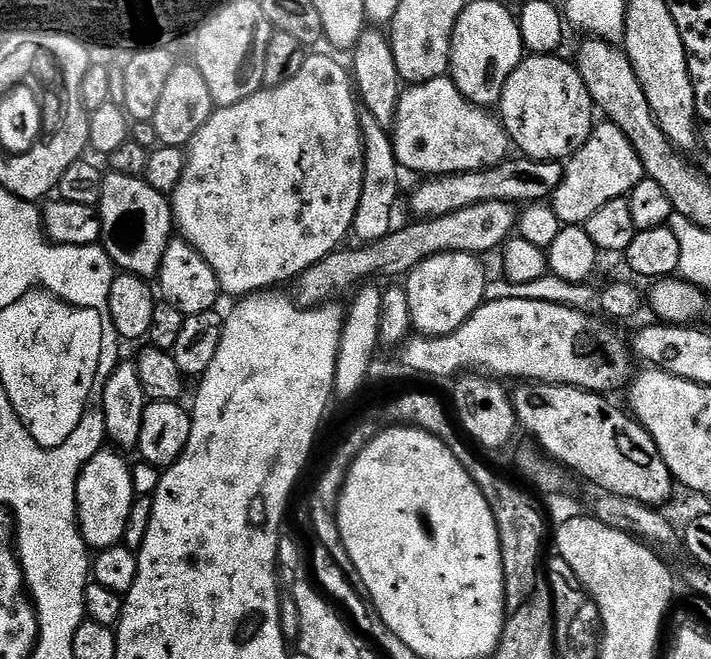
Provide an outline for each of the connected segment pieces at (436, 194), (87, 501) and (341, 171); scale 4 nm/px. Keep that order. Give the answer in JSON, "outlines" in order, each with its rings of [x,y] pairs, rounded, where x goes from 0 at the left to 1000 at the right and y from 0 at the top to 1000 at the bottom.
{"outlines":[[[[741,240],[730,244],[727,255],[716,252],[679,263],[662,263],[660,267],[627,267],[623,270],[602,270],[596,281],[579,297],[579,316],[586,329],[615,329],[660,311],[678,310],[682,305],[738,303],[743,313],[765,307],[775,299],[779,287],[790,278],[790,255],[786,247],[776,246],[767,252]]],[[[142,683],[127,695],[127,701],[113,718],[107,734],[107,792],[113,798],[113,813],[129,835],[165,830],[180,807],[186,789],[186,763],[194,759],[187,734],[187,712],[180,712],[176,695],[167,684]]],[[[439,85],[422,105],[418,102],[398,124],[367,137],[350,152],[331,158],[326,164],[309,164],[300,168],[281,202],[271,209],[262,231],[259,259],[246,290],[239,294],[242,331],[246,344],[256,357],[257,369],[264,370],[293,399],[309,429],[309,442],[316,451],[342,452],[387,439],[387,431],[399,431],[404,425],[415,426],[426,419],[450,395],[471,382],[495,352],[495,338],[504,325],[504,310],[509,300],[512,282],[512,205],[506,196],[508,159],[498,132],[491,105],[484,103],[467,85]]]]}

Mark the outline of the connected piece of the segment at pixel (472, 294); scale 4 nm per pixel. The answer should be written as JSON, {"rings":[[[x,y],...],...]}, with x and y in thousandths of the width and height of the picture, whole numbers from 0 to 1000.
{"rings":[[[624,382],[616,384],[613,388],[603,390],[602,395],[594,396],[586,407],[581,408],[571,420],[571,436],[574,439],[574,451],[577,452],[577,483],[579,484],[579,496],[584,499],[591,510],[632,510],[636,504],[641,504],[654,492],[664,478],[675,467],[677,461],[682,460],[684,448],[681,449],[681,442],[686,437],[686,419],[681,414],[681,407],[675,402],[678,398],[674,387],[664,387],[661,384],[650,382]]]}

